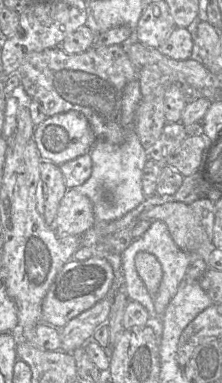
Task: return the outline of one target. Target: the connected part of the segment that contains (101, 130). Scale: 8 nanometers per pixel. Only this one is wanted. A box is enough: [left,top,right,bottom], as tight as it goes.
[18,45,138,145]

